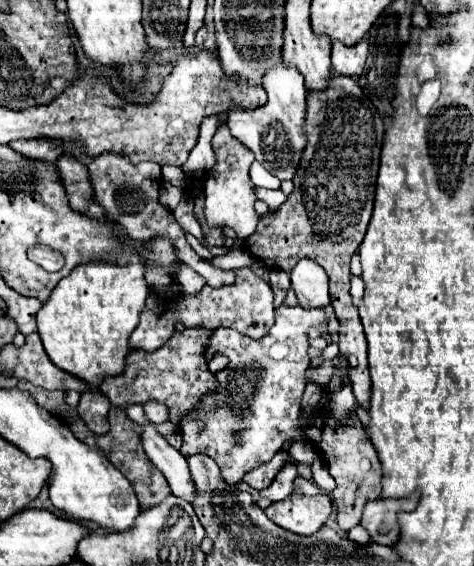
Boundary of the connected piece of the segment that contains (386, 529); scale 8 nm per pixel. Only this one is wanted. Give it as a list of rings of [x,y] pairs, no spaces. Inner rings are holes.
[[[415,494],[415,496],[409,496],[407,500],[373,500],[363,510],[361,526],[369,532],[373,542],[391,546],[399,536],[397,512],[413,510],[417,498],[419,496]]]

